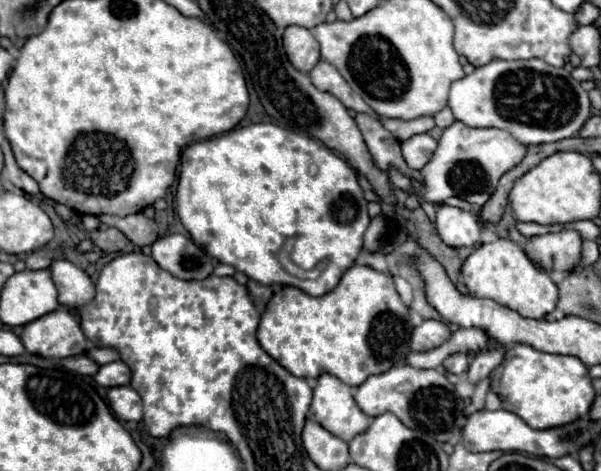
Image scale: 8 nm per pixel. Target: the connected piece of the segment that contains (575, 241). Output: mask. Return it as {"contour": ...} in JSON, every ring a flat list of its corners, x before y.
{"contour":[[570,229,530,237,522,249,542,271,570,273,582,259,582,239]]}

